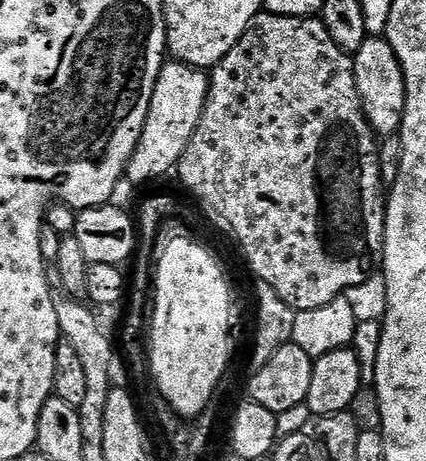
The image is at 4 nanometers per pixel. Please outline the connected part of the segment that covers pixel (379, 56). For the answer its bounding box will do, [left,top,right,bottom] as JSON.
[353,35,407,138]

